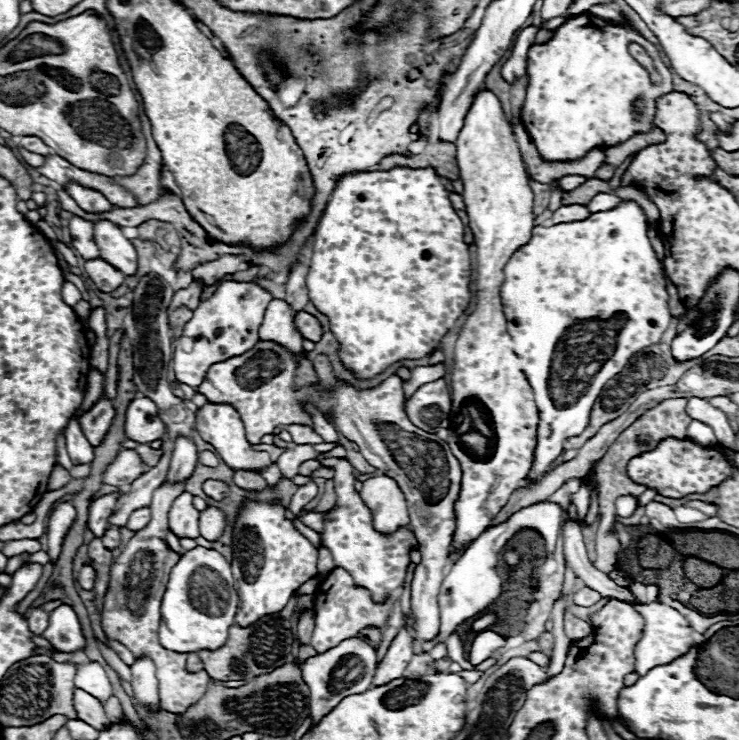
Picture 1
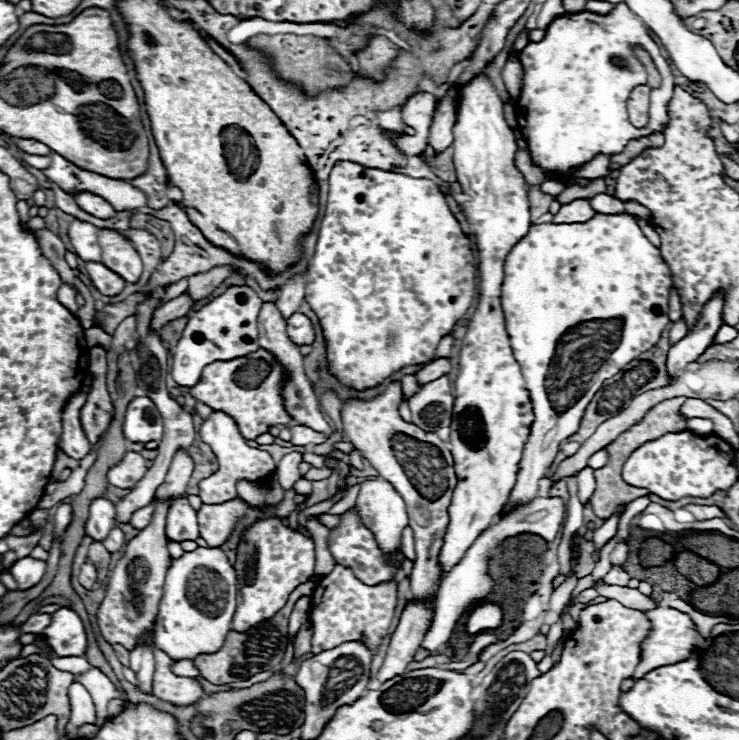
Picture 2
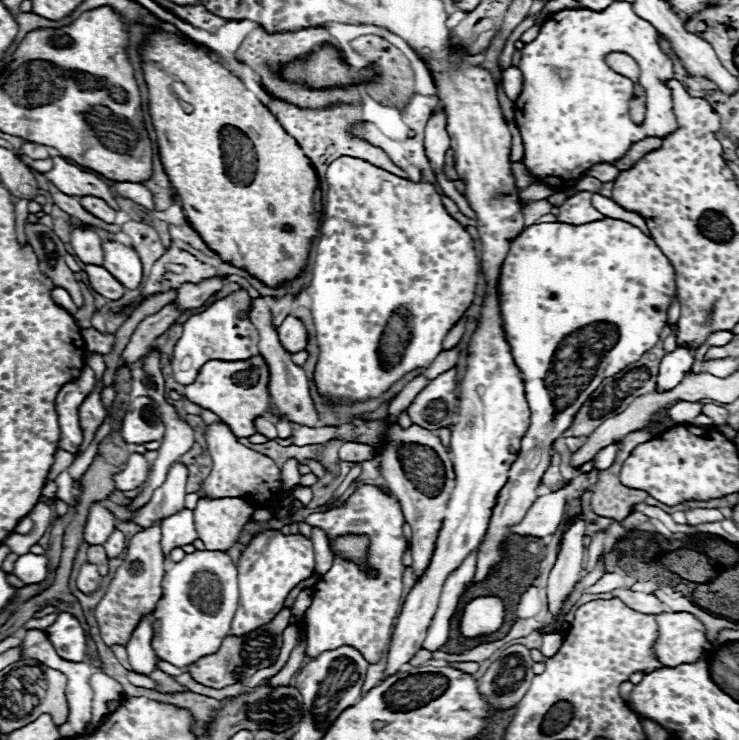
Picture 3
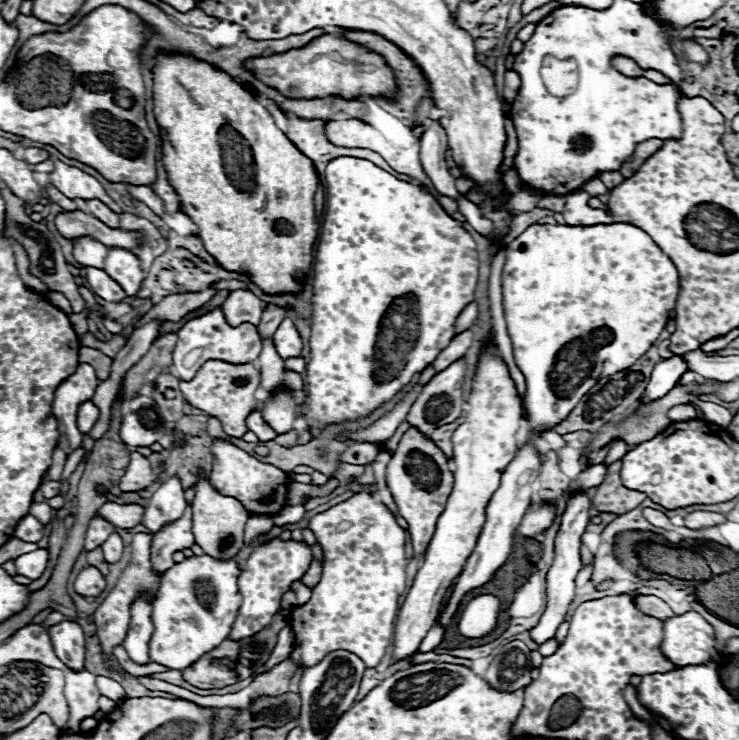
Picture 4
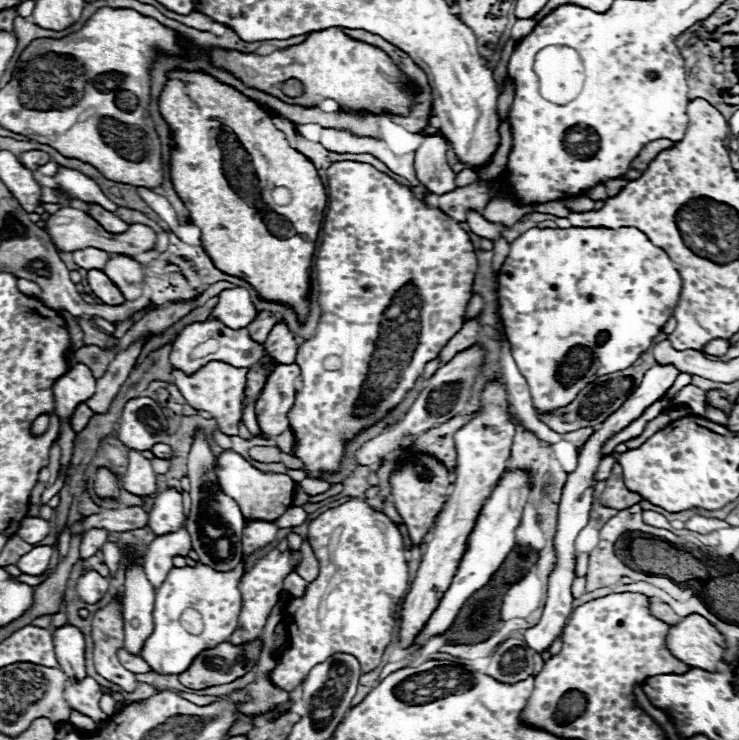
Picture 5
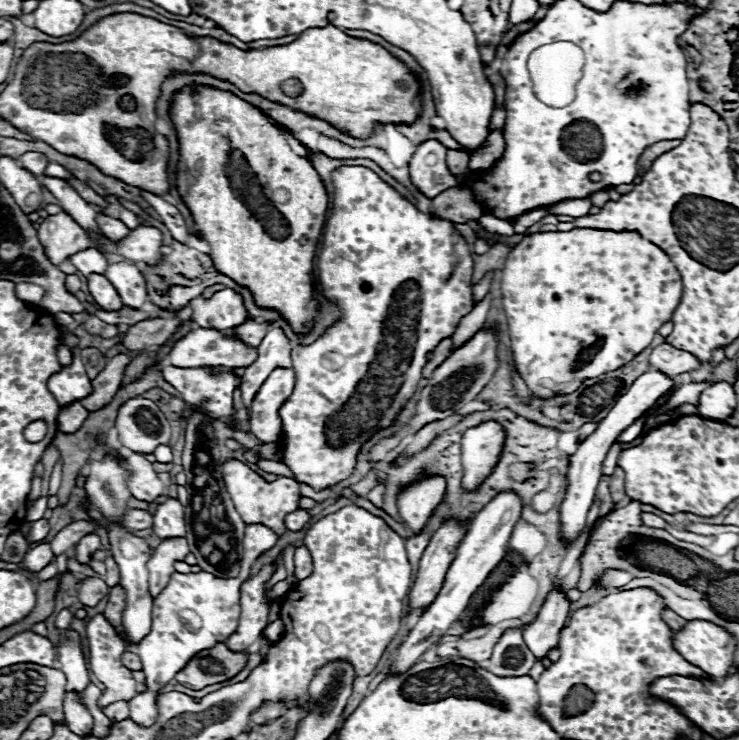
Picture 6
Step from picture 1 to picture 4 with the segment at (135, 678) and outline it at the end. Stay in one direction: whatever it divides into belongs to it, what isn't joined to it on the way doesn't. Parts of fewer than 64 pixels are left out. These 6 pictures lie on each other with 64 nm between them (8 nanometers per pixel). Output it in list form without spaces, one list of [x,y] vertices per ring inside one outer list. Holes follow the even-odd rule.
[[[140,596],[130,604],[130,628],[128,628],[126,640],[122,644],[128,652],[128,656],[136,664],[150,662],[148,660],[148,642],[150,642],[152,632],[154,632],[152,602],[148,602],[146,596]]]

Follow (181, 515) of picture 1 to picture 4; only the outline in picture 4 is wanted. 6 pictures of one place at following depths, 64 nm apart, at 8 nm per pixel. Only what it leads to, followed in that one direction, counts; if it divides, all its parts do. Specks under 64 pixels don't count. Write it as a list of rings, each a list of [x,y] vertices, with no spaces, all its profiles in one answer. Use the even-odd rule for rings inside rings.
[[[187,505],[182,514],[182,518],[178,518],[176,522],[172,522],[170,526],[164,526],[160,532],[154,534],[152,540],[152,568],[158,576],[162,576],[168,568],[174,566],[172,554],[184,548],[192,548],[194,544],[194,534],[192,534],[192,509]]]

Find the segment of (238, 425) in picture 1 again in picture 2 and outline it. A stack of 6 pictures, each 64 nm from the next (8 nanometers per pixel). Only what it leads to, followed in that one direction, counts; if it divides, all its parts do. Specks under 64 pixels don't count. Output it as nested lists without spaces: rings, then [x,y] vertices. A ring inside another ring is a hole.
[[[212,412],[210,418],[202,422],[200,436],[210,446],[210,450],[214,452],[214,458],[218,464],[218,470],[210,478],[204,478],[200,482],[200,494],[198,496],[206,504],[220,504],[220,502],[232,500],[236,496],[236,484],[240,480],[262,484],[276,472],[276,462],[272,460],[272,456],[268,452],[250,448],[246,444],[244,436],[238,432],[236,422],[230,416],[226,416],[224,412]]]

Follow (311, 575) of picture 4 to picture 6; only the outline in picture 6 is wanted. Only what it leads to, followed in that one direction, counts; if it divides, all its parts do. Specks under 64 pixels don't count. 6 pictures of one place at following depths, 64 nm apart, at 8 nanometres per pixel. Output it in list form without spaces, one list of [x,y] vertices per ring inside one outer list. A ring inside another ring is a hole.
[[[300,546],[300,548],[296,548],[296,552],[294,552],[294,576],[296,576],[298,580],[304,580],[306,576],[310,576],[310,572],[312,572],[310,552],[308,552],[304,546]]]

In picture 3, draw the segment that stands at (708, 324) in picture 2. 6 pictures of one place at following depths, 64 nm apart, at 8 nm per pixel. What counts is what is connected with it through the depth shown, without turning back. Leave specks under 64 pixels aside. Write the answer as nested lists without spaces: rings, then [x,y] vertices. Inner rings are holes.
[[[676,348],[674,352],[666,354],[662,358],[662,368],[658,368],[656,392],[664,392],[674,388],[674,384],[680,384],[684,372],[688,372],[692,364],[694,364],[694,358],[692,358],[692,350],[688,348]]]

